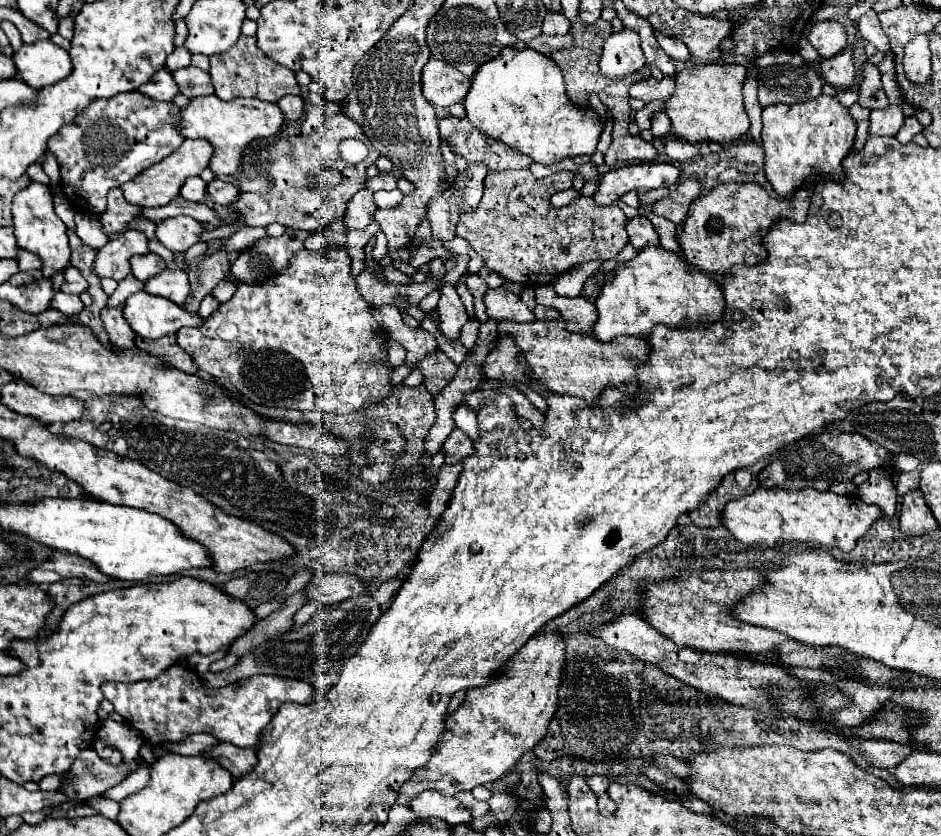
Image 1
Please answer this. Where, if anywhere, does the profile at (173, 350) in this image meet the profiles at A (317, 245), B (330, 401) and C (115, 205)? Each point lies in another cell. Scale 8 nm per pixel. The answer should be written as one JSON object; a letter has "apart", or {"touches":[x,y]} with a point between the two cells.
{"A":"apart","B":{"touches":[187,353]},"C":"apart"}

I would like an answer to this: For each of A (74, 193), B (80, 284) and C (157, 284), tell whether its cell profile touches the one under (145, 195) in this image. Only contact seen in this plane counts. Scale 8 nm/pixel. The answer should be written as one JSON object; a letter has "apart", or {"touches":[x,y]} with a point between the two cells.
{"A":{"touches":[155,163]},"B":"apart","C":"apart"}

